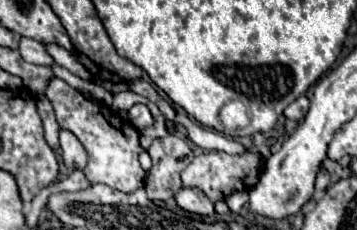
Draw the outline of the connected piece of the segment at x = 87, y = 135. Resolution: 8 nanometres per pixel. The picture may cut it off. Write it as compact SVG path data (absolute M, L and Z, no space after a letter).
M52 76L46 86L46 98L54 106L60 128L70 130L86 148L88 166L84 168L84 174L90 184L106 184L124 194L144 188L146 174L138 162L138 156L140 152L144 152L144 148L140 144L138 130L130 124L128 118L118 116L116 112L104 106L98 106L98 102L92 102L82 92L78 92L76 88L72 88L70 84L56 76Z

